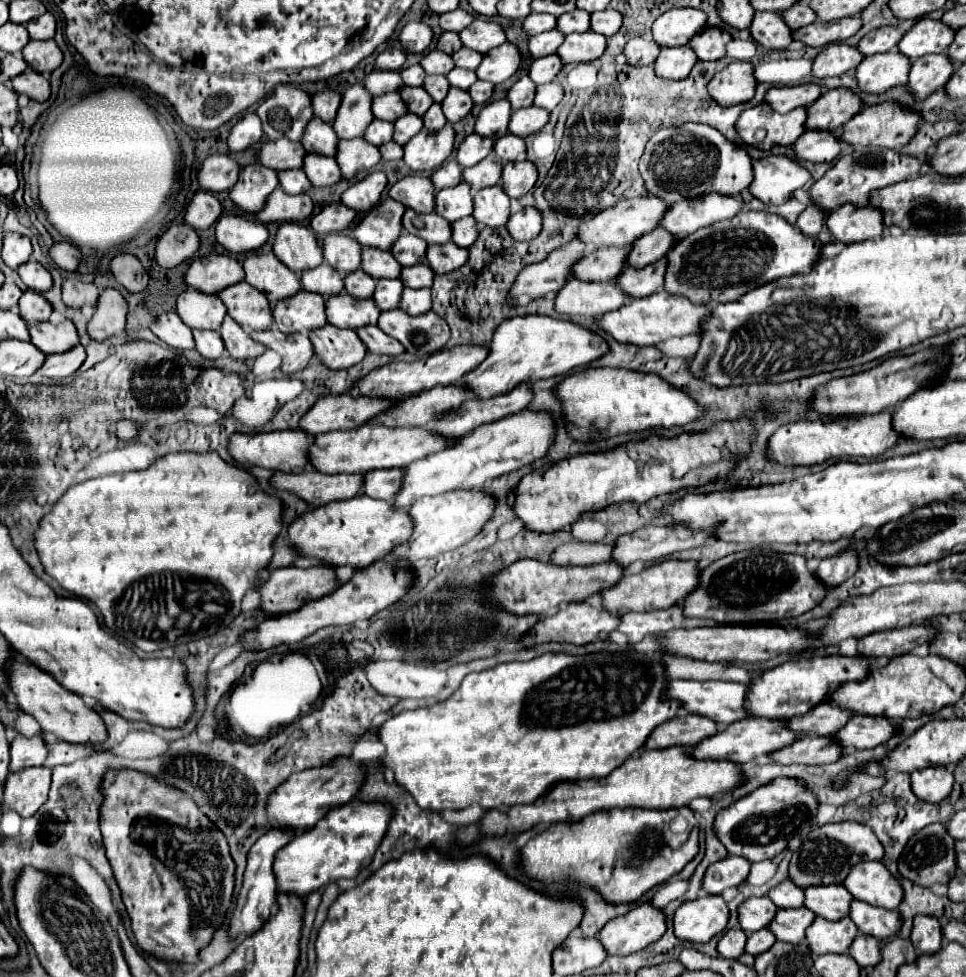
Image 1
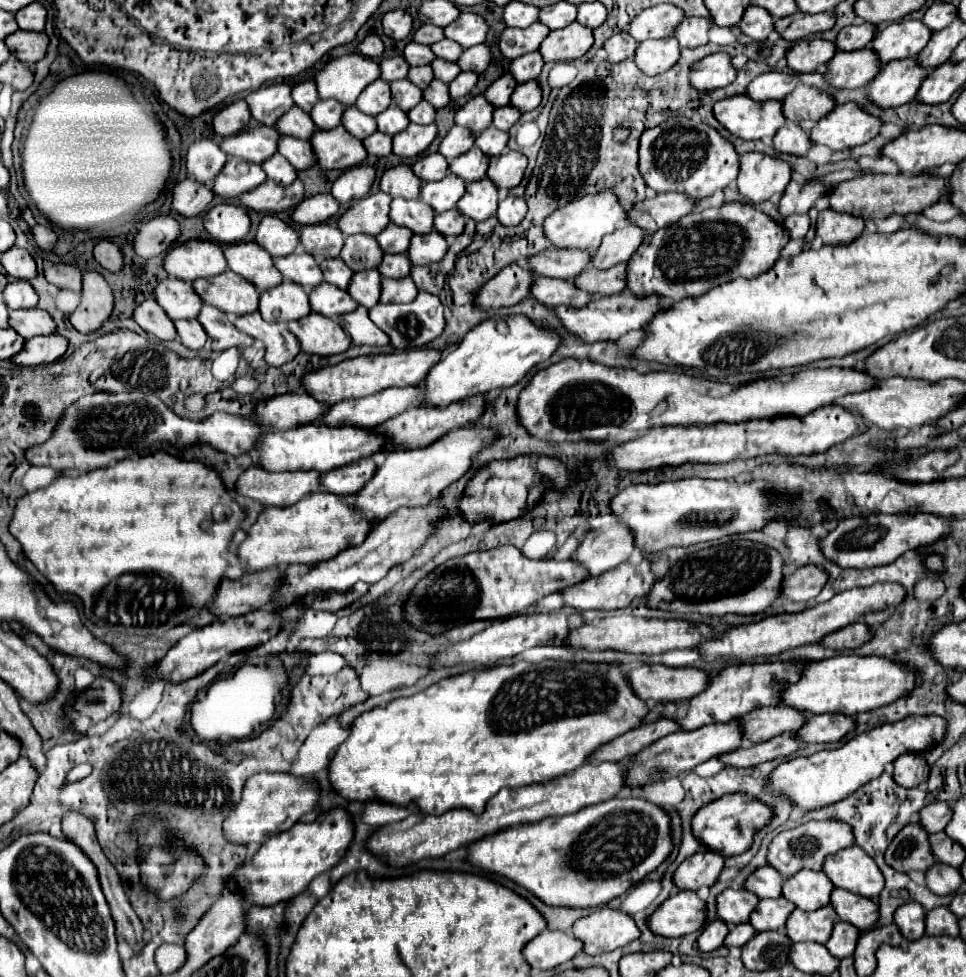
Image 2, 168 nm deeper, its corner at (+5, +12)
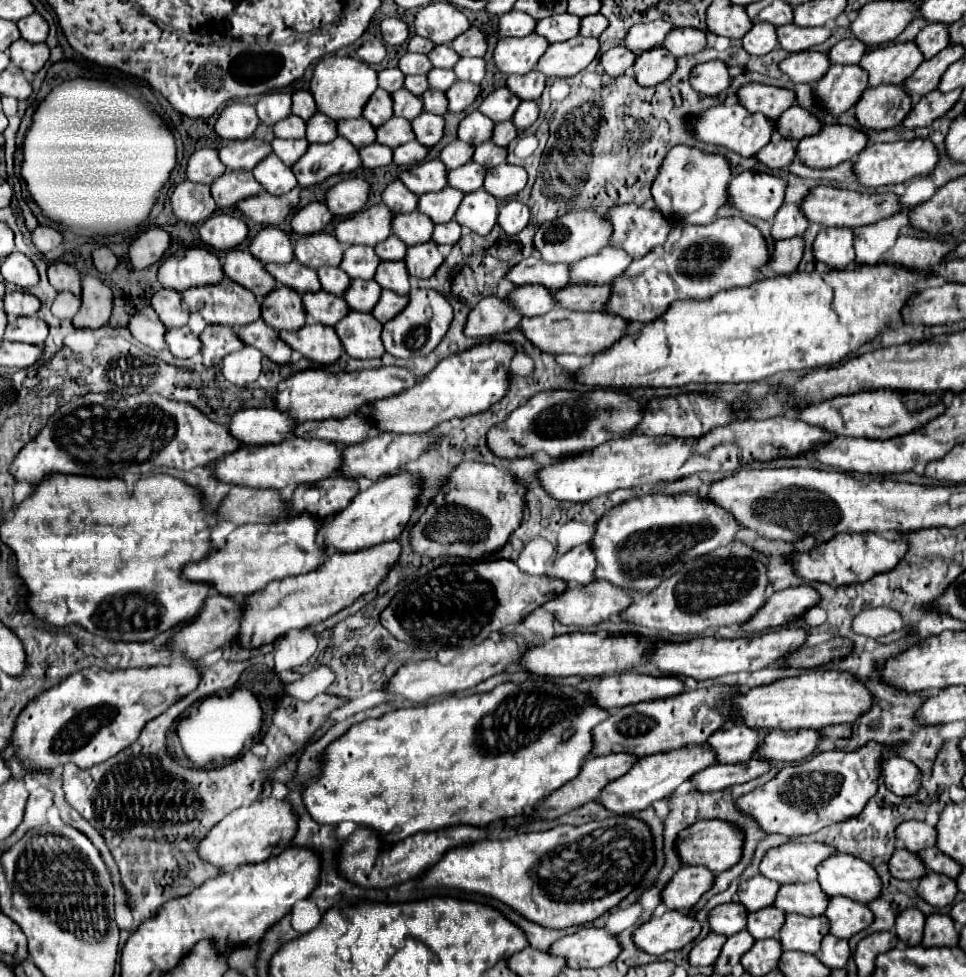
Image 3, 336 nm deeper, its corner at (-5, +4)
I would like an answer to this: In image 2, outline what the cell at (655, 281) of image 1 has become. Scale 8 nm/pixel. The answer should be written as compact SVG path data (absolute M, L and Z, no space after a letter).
M620 263L612 269L586 269L574 279L576 287L590 291L594 295L612 295L626 289L626 263Z

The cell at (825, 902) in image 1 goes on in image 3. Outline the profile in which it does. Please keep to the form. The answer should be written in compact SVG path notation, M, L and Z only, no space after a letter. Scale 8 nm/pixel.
M818 881L780 885L774 907L784 913L798 913L804 917L822 915L828 907L828 895L822 893Z

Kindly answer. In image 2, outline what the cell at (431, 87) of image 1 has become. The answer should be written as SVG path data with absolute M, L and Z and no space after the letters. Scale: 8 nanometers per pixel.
M424 65L424 67L412 67L408 71L408 79L418 85L420 89L426 89L432 81L434 81L434 73L432 73L432 67L430 65Z

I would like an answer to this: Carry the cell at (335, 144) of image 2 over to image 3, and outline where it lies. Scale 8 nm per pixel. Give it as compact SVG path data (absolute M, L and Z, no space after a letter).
M336 137L330 143L312 143L306 153L292 165L292 171L300 187L322 183L326 177L336 173L350 173L362 165L358 149L344 137Z

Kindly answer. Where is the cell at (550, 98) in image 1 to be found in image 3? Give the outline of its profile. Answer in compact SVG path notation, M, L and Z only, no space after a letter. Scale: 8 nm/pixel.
M522 101L512 117L512 123L518 131L528 129L538 119L538 103L536 101Z

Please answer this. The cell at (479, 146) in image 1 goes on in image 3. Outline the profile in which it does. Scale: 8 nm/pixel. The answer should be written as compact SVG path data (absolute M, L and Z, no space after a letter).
M456 139L440 151L440 161L446 165L446 169L456 169L466 165L472 159L472 155L474 155L474 147L470 143Z

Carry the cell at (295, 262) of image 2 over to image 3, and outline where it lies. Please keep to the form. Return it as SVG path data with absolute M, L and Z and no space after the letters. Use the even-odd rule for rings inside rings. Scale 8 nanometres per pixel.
M290 261L286 265L266 265L264 267L278 283L298 291L300 295L304 295L306 291L318 291L320 289L320 281L314 269L308 269L306 265L298 265L298 261ZM296 265L296 269L292 269Z

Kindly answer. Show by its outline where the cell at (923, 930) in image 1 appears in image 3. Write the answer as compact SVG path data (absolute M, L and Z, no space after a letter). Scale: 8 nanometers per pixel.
M906 909L896 919L896 935L904 945L918 945L924 931L924 913L918 909Z

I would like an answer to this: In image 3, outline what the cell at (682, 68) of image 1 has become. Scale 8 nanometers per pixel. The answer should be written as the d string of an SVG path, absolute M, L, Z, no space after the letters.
M654 47L646 53L642 53L640 57L636 57L634 77L636 77L638 85L654 87L654 85L666 81L674 69L676 69L676 57L664 47Z

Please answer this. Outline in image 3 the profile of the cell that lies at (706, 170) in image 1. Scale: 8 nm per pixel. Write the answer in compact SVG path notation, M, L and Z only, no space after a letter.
M686 145L674 147L662 167L660 175L652 185L652 197L656 201L656 209L672 223L684 225L708 225L716 219L716 211L726 205L726 187L730 183L730 165L724 155L704 153L700 149L692 149Z

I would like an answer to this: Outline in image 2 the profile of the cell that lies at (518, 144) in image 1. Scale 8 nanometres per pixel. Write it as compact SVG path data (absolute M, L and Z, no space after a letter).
M488 127L484 133L480 133L476 137L476 145L490 157L500 155L504 151L504 147L508 145L508 133L496 129L496 127Z

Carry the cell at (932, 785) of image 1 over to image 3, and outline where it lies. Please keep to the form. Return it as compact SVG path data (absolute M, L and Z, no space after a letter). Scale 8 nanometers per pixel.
M888 755L882 761L882 775L884 785L900 797L914 795L920 789L920 771L916 765L910 765L910 761L898 755Z

